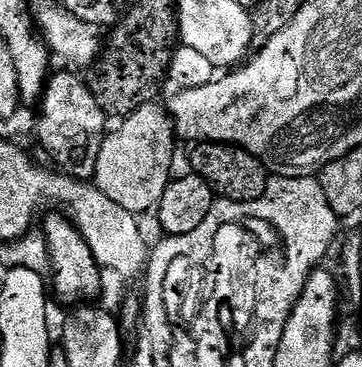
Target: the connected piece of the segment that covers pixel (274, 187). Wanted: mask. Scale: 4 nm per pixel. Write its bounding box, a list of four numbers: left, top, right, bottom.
[213,176,339,293]

